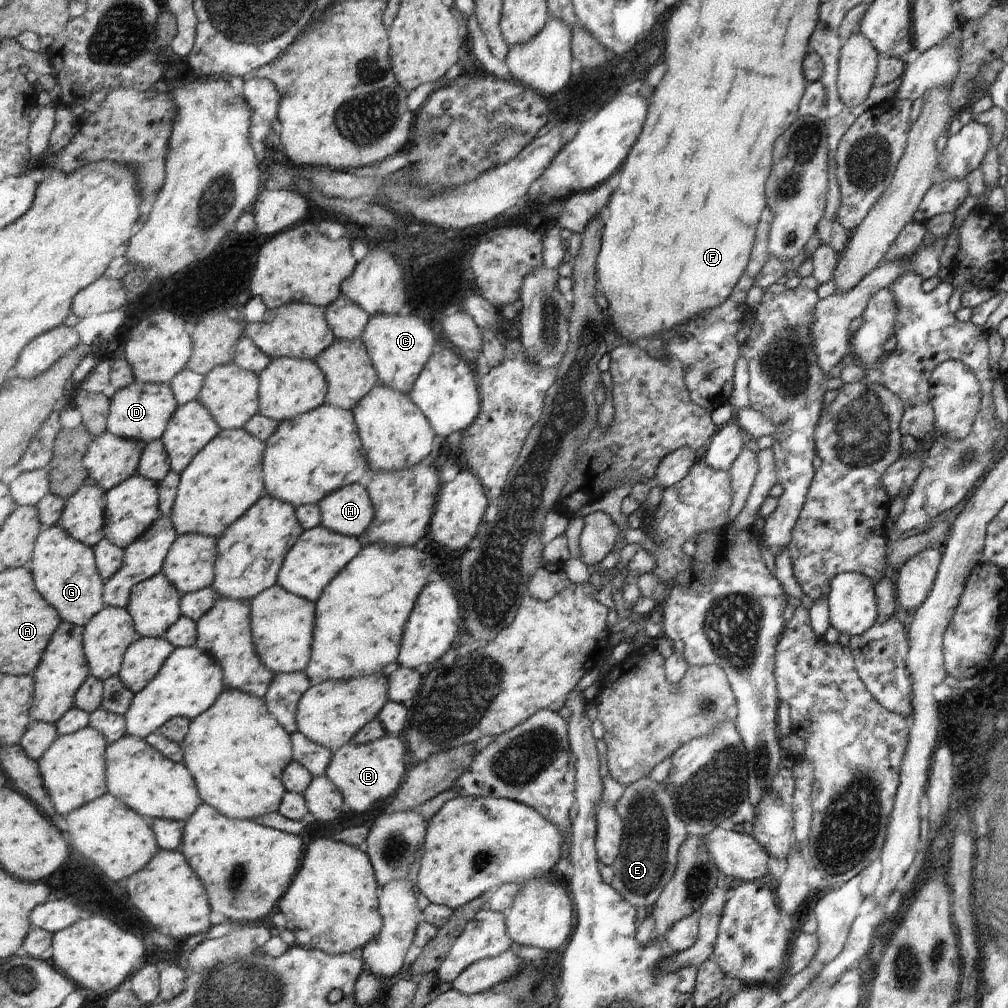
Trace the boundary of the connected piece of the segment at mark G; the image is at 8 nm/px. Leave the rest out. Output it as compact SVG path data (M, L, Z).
M61 525L45 527L41 531L35 543L34 555L25 568L30 569L34 576L36 588L58 609L63 621L86 627L87 623L106 607L106 600L104 599L104 584L106 582L99 574L94 547L75 540Z

